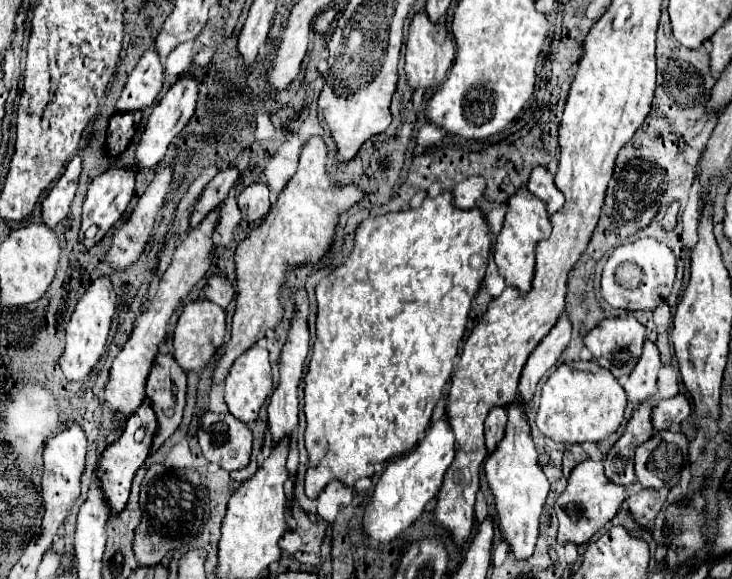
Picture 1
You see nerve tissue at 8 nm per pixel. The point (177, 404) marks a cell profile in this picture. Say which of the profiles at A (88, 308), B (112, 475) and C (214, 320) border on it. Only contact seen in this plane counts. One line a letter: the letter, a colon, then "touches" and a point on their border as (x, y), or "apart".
A: apart
B: touches (156, 420)
C: touches (178, 363)

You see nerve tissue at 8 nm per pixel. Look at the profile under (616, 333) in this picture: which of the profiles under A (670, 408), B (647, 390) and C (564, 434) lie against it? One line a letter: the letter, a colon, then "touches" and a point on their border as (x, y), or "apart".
A: apart
B: touches (639, 358)
C: touches (605, 368)

